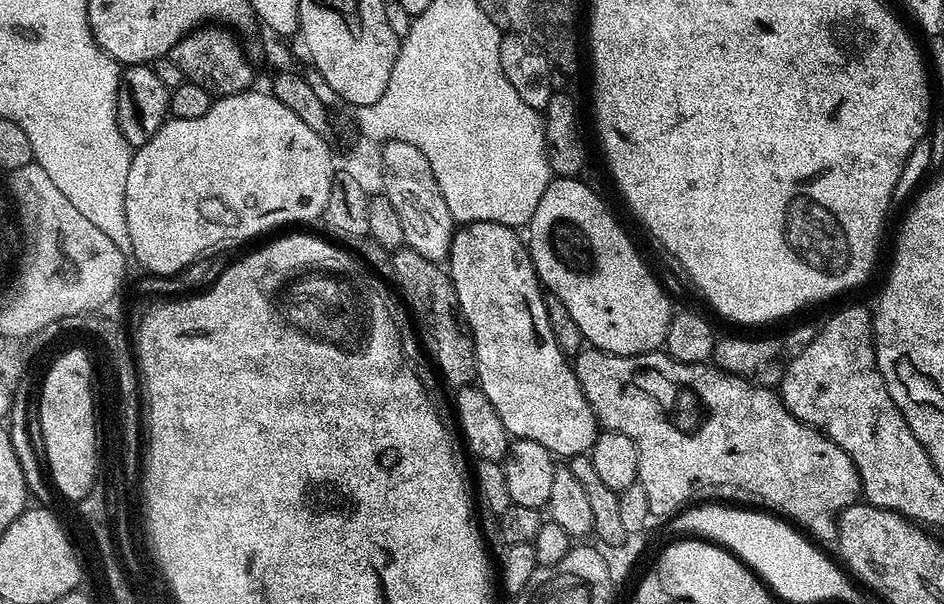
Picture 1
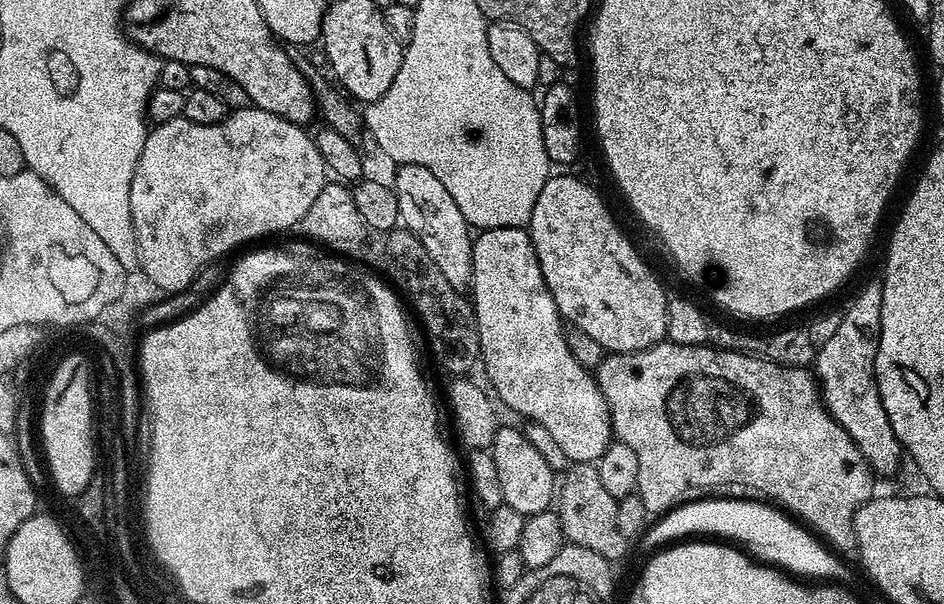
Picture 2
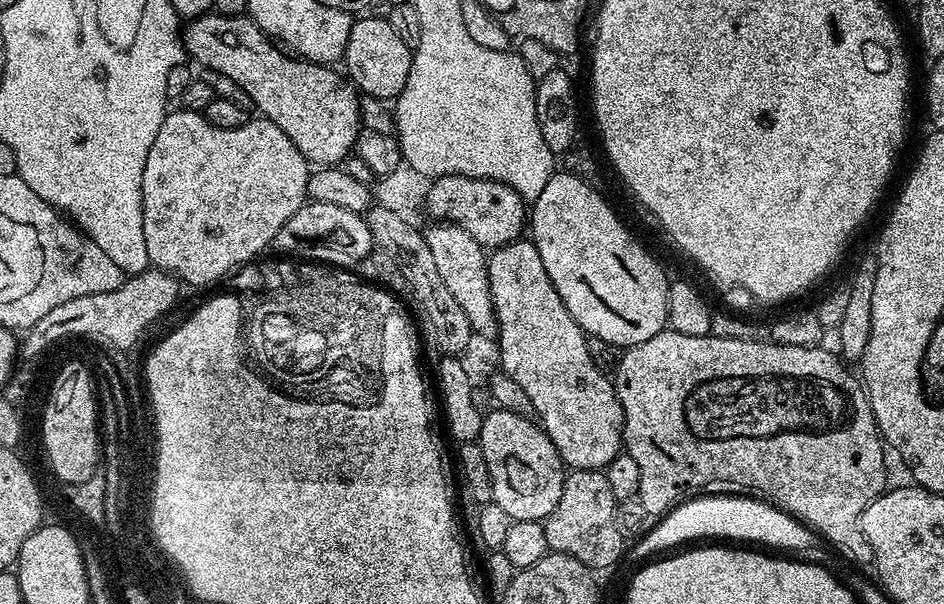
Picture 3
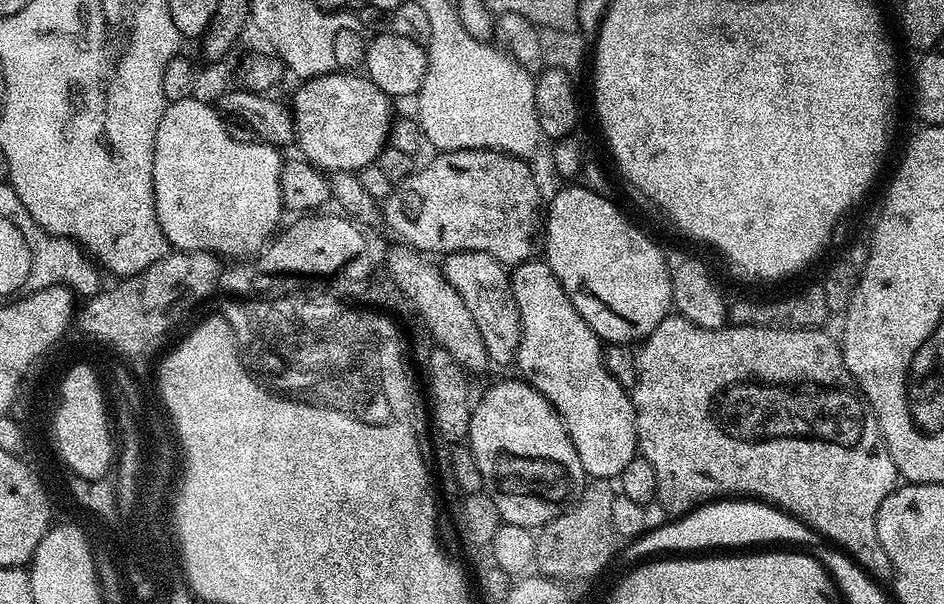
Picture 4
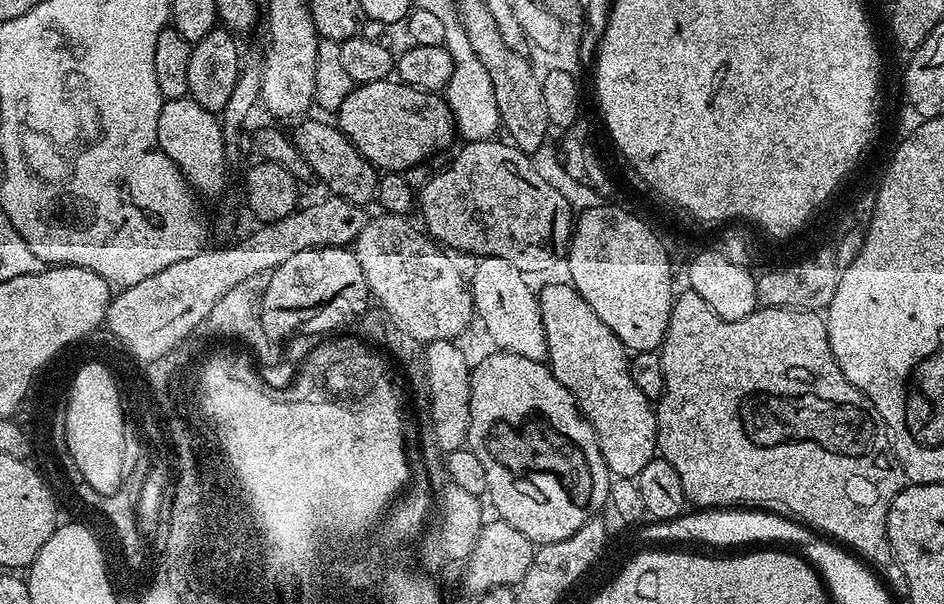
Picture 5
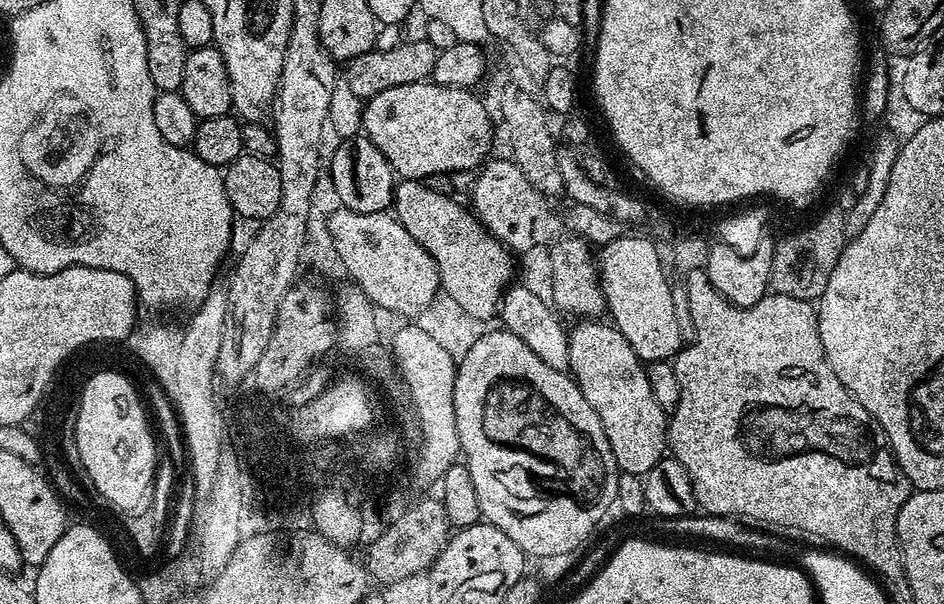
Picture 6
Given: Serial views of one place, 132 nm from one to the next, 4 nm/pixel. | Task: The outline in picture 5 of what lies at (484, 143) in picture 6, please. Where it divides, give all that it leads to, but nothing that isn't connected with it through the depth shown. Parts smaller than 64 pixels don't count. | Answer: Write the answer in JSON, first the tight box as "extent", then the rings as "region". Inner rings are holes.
{"extent":[338,78,458,174],"region":[[[396,78],[355,85],[340,104],[338,119],[340,131],[369,163],[384,172],[401,174],[422,163],[427,156],[442,151],[458,132],[443,95],[411,88]]]}

